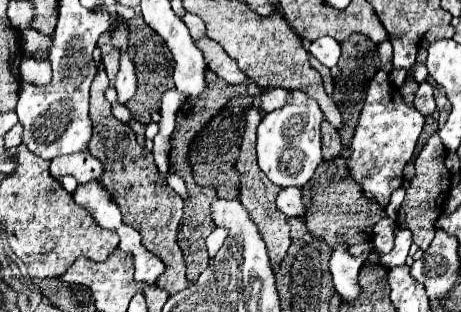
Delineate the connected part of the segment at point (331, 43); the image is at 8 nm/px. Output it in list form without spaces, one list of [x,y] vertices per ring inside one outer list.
[[[320,37],[320,39],[310,43],[308,51],[320,63],[324,63],[326,67],[332,69],[336,65],[336,59],[340,57],[340,43],[336,43],[336,39],[332,39],[332,37]]]

